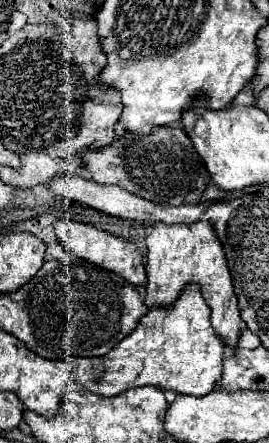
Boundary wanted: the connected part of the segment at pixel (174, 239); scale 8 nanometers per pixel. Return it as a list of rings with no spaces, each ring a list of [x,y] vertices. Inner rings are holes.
[[[195,221],[193,225],[151,225],[151,233],[147,233],[147,287],[145,287],[145,303],[149,307],[155,305],[171,305],[181,293],[183,285],[199,283],[207,305],[211,307],[211,325],[219,337],[233,347],[245,323],[239,317],[237,297],[233,293],[231,273],[227,269],[225,251],[221,249],[221,241],[217,241],[217,233],[207,225],[209,221]]]

